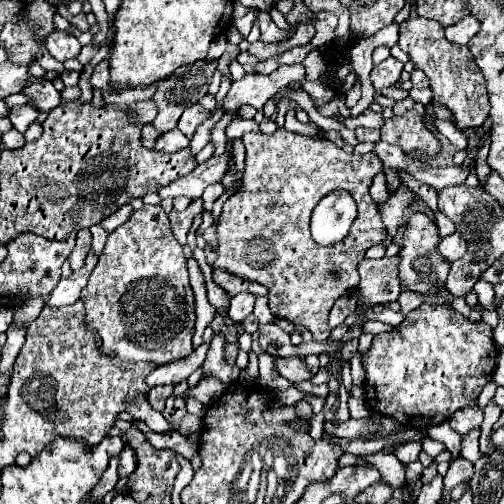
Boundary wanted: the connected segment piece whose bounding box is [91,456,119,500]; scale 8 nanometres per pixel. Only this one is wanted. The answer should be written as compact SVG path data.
M111 456L107 470L99 478L97 486L91 490L91 496L95 496L97 500L103 500L103 496L111 492L117 486L117 482L119 482L119 456Z

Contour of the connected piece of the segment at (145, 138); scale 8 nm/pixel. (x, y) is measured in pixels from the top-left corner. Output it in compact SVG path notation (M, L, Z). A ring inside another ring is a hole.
M145 124L141 130L141 142L147 146L147 148L153 148L155 146L155 140L161 136L159 130L155 130L153 124Z

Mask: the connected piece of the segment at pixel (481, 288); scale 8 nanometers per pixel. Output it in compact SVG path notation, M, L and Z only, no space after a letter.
M479 280L474 285L473 289L475 290L478 301L486 310L494 310L494 289L493 285L489 284L488 282L485 282L484 280Z

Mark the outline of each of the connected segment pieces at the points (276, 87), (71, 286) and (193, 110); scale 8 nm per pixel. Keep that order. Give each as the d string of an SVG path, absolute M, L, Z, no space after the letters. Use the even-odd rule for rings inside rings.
M303 64L281 66L277 72L273 72L269 76L257 76L257 74L245 76L243 80L237 80L231 84L231 90L225 96L223 104L229 112L243 104L251 104L261 112L269 98L273 98L277 92L291 86L293 82L305 82Z
M89 250L83 268L75 270L69 278L61 278L59 286L55 288L55 292L51 292L47 306L59 308L59 306L75 304L75 302L79 300L79 296L81 296L81 290L87 286L89 276L91 276L91 272L95 270L97 262L99 262L99 256L97 256L93 250Z
M195 104L195 106L187 108L187 110L181 114L177 128L179 128L187 138L193 138L195 128L197 128L205 118L209 118L209 112L203 110L199 104Z

